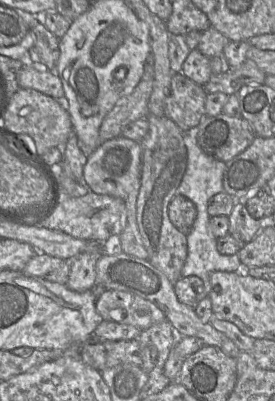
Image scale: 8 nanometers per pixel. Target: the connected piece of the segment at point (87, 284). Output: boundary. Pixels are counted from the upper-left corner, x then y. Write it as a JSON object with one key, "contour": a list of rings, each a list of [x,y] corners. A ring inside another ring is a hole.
{"contour":[[[86,251],[70,261],[67,287],[75,292],[92,290],[96,285],[96,263],[102,256],[101,251]]]}

